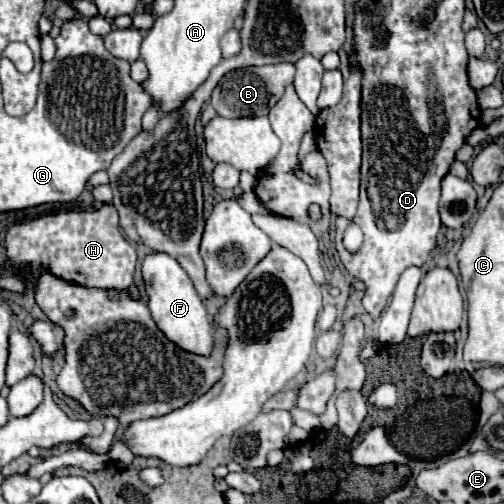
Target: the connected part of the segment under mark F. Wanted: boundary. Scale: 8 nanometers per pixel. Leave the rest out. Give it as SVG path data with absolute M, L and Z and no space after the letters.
M152 252L142 262L142 278L148 294L148 308L156 326L164 332L168 340L180 346L186 352L208 356L214 346L212 338L212 322L204 308L202 298L194 290L194 284L186 270L166 252Z

